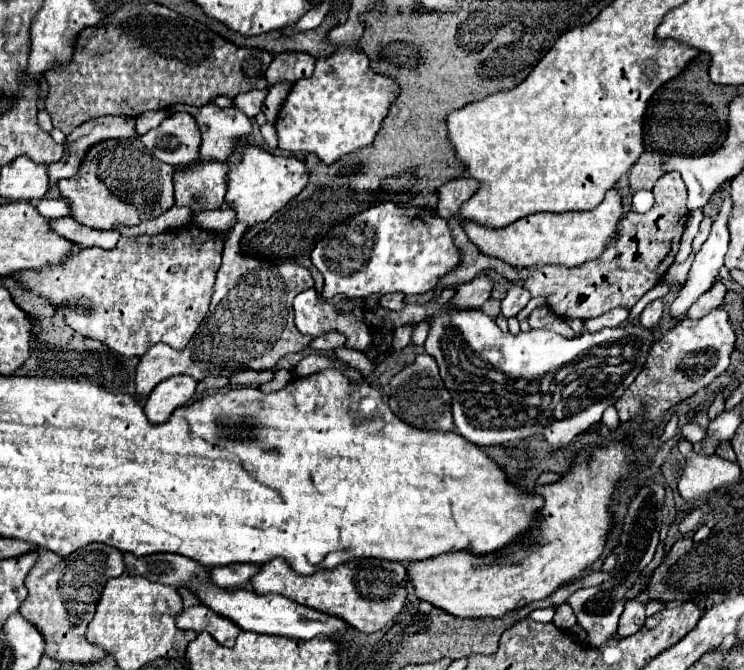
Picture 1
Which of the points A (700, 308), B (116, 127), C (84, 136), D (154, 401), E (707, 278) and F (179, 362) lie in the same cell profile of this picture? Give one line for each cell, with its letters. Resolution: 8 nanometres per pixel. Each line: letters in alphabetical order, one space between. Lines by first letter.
A
B C
D
E
F

